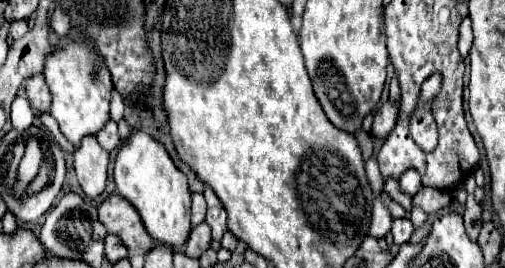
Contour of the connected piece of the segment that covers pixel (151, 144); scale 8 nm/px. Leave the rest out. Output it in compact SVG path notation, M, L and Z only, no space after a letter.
M133 131L119 145L113 179L119 195L137 209L147 233L157 243L181 247L187 241L191 231L191 191L185 173L175 167L163 143L145 131Z

